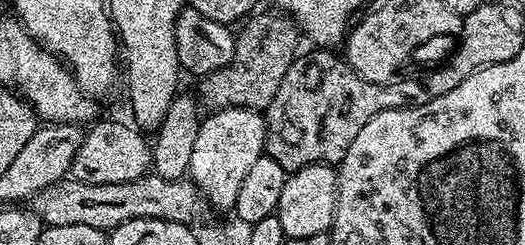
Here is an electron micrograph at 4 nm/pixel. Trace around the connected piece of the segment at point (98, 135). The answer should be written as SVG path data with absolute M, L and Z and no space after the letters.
M102 119L93 122L83 132L80 148L72 162L71 178L86 181L90 185L102 185L134 181L149 174L152 166L152 149L149 140L147 138L144 140L145 136L127 122L126 124L111 123L108 119Z

